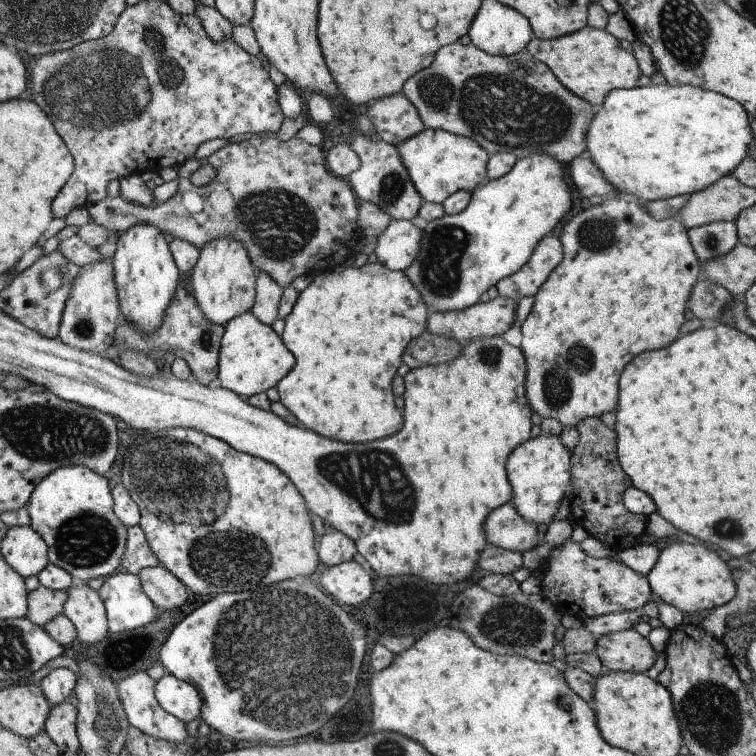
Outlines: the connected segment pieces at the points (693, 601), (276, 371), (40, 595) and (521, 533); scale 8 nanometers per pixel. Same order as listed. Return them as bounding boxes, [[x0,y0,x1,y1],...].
[[647,539,736,613],[216,310,296,399],[26,585,68,627],[484,502,537,554]]

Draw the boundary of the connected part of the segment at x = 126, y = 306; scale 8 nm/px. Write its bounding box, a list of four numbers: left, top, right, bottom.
[112,224,180,333]

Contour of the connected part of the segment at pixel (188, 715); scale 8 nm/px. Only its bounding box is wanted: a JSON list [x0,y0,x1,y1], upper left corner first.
[155,673,204,724]

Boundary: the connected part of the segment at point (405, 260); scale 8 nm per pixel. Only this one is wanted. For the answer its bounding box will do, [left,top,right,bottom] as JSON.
[375,219,423,271]

